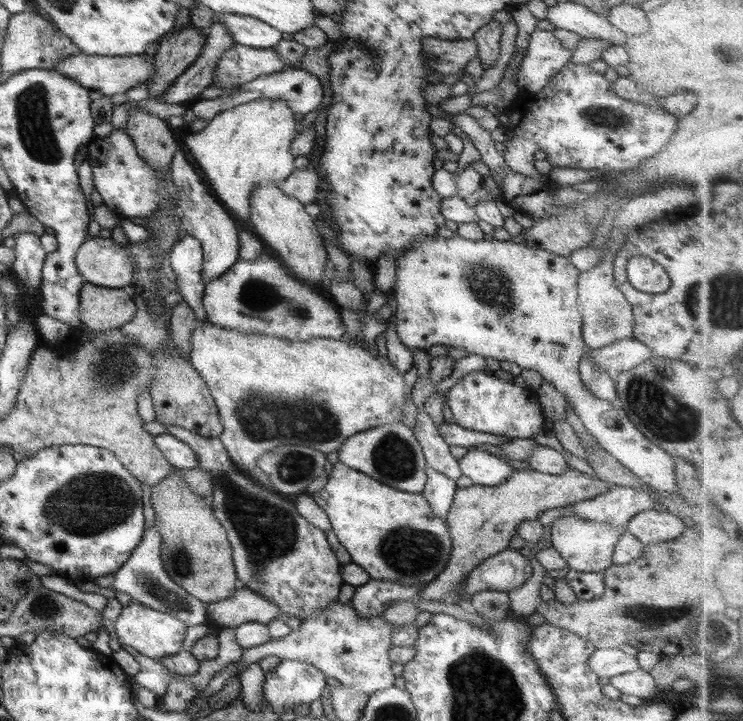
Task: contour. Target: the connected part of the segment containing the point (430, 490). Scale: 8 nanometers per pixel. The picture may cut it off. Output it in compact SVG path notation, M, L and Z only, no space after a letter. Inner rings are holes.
M426 468L427 484L421 493L428 502L433 516L445 520L450 508L453 506L454 496L458 488L457 484L450 478L444 477L437 470Z

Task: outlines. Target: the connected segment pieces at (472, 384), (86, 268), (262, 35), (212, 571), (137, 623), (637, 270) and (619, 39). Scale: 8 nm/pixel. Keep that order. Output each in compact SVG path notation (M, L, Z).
M483 370L472 371L458 380L458 383L447 390L445 399L458 426L474 432L488 432L514 439L533 438L546 431L546 418L536 396L537 391L532 388L522 388L513 381L500 379L490 371Z
M110 236L85 240L75 254L75 264L85 282L106 288L129 290L133 264L122 244Z
M214 12L213 19L214 22L222 22L226 26L236 44L251 48L272 49L284 36L270 24L252 16Z
M173 467L172 475L162 480L158 485L150 487L152 491L152 505L156 512L155 524L163 537L160 557L170 578L179 584L191 596L206 604L225 600L235 593L239 587L238 576L233 564L233 551L227 540L227 533L216 519L209 499L195 496L191 488L184 483L181 469Z
M132 600L128 606L122 608L122 613L114 624L114 632L126 646L130 646L130 648L134 648L134 650L154 660L158 660L162 656L178 654L182 650L186 629L187 626L184 621L178 620L178 618L167 613L147 608Z
M632 256L627 262L626 274L630 284L640 292L660 294L671 286L671 279L664 267L648 256Z
M571 1L560 2L548 8L545 20L554 24L556 29L574 32L584 39L603 40L610 45L626 45L627 36L609 24L606 18Z

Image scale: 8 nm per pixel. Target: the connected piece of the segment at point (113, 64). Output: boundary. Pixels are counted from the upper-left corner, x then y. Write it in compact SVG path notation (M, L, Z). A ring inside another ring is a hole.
M79 53L60 60L54 67L56 72L62 72L64 76L76 80L88 90L98 91L103 95L112 96L128 92L130 88L139 84L147 84L152 79L153 57L146 54L133 56L97 56Z

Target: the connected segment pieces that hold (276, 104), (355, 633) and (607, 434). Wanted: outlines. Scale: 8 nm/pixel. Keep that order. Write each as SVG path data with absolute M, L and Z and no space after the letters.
M262 98L262 100L254 100L254 102L246 102L240 106L234 106L224 112L218 112L218 116L214 116L208 126L204 130L188 134L184 137L190 160L195 166L200 168L202 174L206 174L206 184L210 192L219 200L219 203L228 210L228 214L238 220L238 224L242 228L250 228L250 196L254 188L260 188L260 184L268 184L268 182L277 182L286 180L292 171L296 168L294 159L296 156L290 152L290 145L294 136L296 125L298 122L294 119L292 108L284 102L284 100L270 100L270 98Z
M339 600L333 601L324 611L317 613L316 617L302 621L299 629L291 630L288 636L244 648L242 658L237 662L237 674L265 656L277 656L311 664L318 668L320 674L326 675L326 678L336 678L342 685L358 688L371 695L394 685L396 675L392 672L393 662L388 654L393 646L390 636L394 628L398 627L388 624L382 616L370 619L357 616L351 602L341 604Z
M455 234L452 238L444 238L439 235L426 236L426 238L424 238L424 240L420 240L418 244L412 244L412 248L408 248L408 250L404 250L404 252L400 252L400 254L396 254L394 257L396 258L396 265L398 268L396 270L395 284L390 295L391 301L396 305L396 334L398 334L400 342L402 342L408 350L411 352L414 352L414 350L428 351L432 346L438 346L438 344L441 344L447 347L465 349L467 352L471 352L472 354L495 358L499 361L508 360L508 362L516 362L516 364L518 364L522 369L527 368L530 370L536 370L542 378L546 379L546 381L550 381L550 383L552 383L552 385L554 385L554 387L564 395L566 402L568 402L573 408L578 418L582 420L586 430L596 438L601 448L610 453L614 458L618 459L624 467L630 469L631 472L641 480L641 484L638 487L628 488L613 486L608 492L594 497L594 499L584 500L563 507L562 509L554 508L549 512L544 512L537 518L542 525L550 525L554 520L556 520L556 518L571 515L580 517L582 520L592 520L592 522L602 523L606 522L606 524L619 526L620 529L626 529L626 524L630 518L633 518L634 515L639 514L640 512L652 510L655 504L658 504L658 502L654 500L652 490L649 490L648 487L652 489L654 488L655 491L657 490L661 496L669 495L670 493L677 493L674 458L672 458L668 452L662 450L658 444L654 444L654 442L648 440L648 437L644 436L644 433L640 432L638 428L636 428L636 425L628 418L628 415L621 409L618 403L613 404L607 400L594 396L594 394L592 394L581 381L579 375L580 359L582 359L583 355L588 350L581 333L583 318L579 308L577 293L578 280L581 273L570 262L569 257L558 256L541 249L540 247L527 247L523 244L518 244L512 241L482 239L474 242L474 240L468 240L468 238L464 238L464 236L460 236L458 234Z

